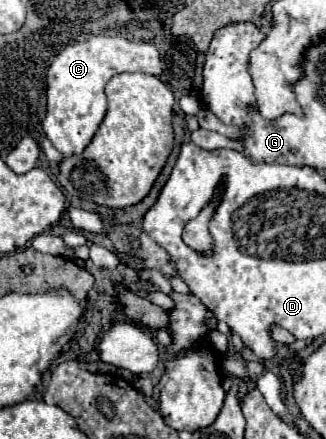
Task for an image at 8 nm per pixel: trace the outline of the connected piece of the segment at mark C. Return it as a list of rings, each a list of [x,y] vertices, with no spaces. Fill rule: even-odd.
[[[93,35],[83,43],[65,47],[47,71],[47,115],[43,121],[45,137],[55,145],[63,157],[79,155],[91,143],[99,129],[105,111],[105,83],[123,71],[141,71],[149,75],[163,73],[163,61],[153,43],[131,43],[123,37]]]

